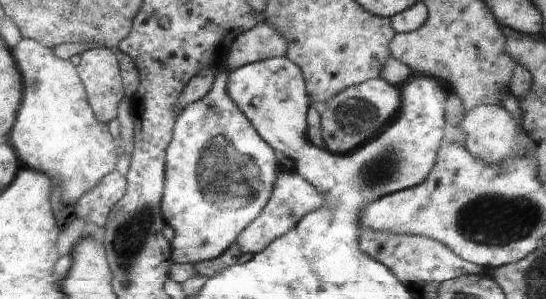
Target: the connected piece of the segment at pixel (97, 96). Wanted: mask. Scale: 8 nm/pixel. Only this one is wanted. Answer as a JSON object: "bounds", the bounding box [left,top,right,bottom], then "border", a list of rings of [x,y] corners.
{"bounds":[76,47,126,124],"border":[[[106,47],[90,48],[81,54],[76,68],[97,121],[108,124],[117,117],[119,102],[126,96],[115,52]]]}

